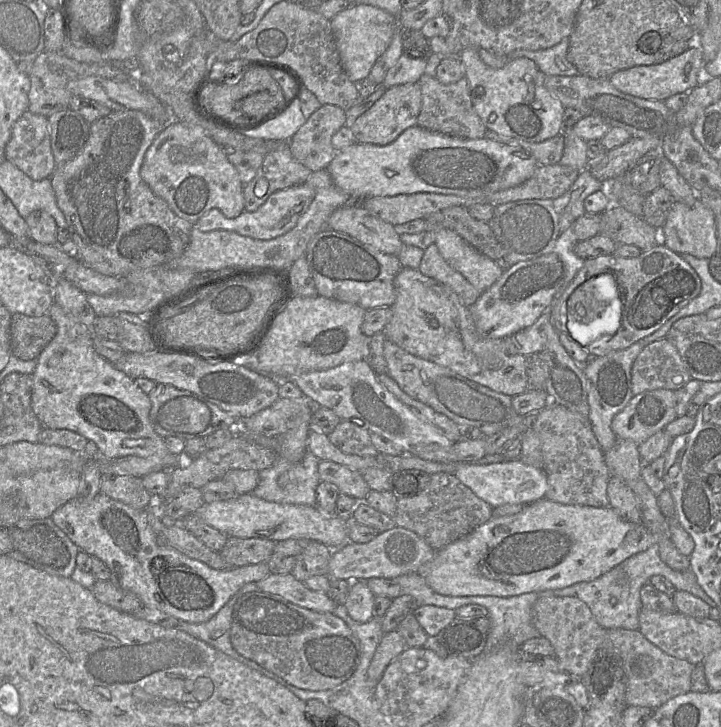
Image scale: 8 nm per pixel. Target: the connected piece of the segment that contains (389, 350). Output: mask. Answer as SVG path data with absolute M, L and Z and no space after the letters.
M389 340L384 343L383 356L388 375L406 394L447 416L459 430L474 427L485 437L489 437L523 420L523 417L514 411L512 397L509 395L493 391L447 367L410 354Z

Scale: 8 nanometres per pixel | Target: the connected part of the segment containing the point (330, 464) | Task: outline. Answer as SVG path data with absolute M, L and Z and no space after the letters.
M320 460L318 473L320 481L336 485L340 493L347 494L356 501L365 501L371 491L363 474L345 465L333 461Z

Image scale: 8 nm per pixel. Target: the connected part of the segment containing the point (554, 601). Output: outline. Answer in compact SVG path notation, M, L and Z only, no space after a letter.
M542 596L532 607L532 619L540 637L549 640L554 648L554 657L572 678L582 678L600 654L616 653L626 677L627 706L657 709L670 699L690 691L694 664L666 654L639 630L601 627L589 607L579 599Z

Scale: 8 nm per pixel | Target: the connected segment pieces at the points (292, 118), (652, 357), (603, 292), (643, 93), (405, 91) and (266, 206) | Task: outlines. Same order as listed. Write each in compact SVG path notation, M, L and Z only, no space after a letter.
M298 98L293 100L290 107L278 117L267 121L258 128L245 130L243 134L266 141L289 141L306 120Z
M662 338L644 346L634 360L631 368L631 391L633 396L656 389L676 391L691 379L692 377L676 347L667 338Z
M600 274L585 281L571 294L567 305L568 331L584 347L604 333L613 334L617 331L622 310L622 296L613 275Z
M694 43L685 52L665 62L654 65L634 66L613 73L609 82L620 92L647 100L665 101L678 93L689 92L698 86L697 75L705 64L700 47Z
M418 82L395 85L388 88L366 112L355 119L354 122L348 121L347 125L352 130L357 143L387 145L395 141L406 129L416 126L417 119L422 107L422 93Z
M304 184L282 189L271 194L266 202L253 212L243 211L236 218L227 218L217 208L209 210L198 219L196 227L202 232L214 230L233 231L254 239L270 240L290 231L315 197L315 190Z

